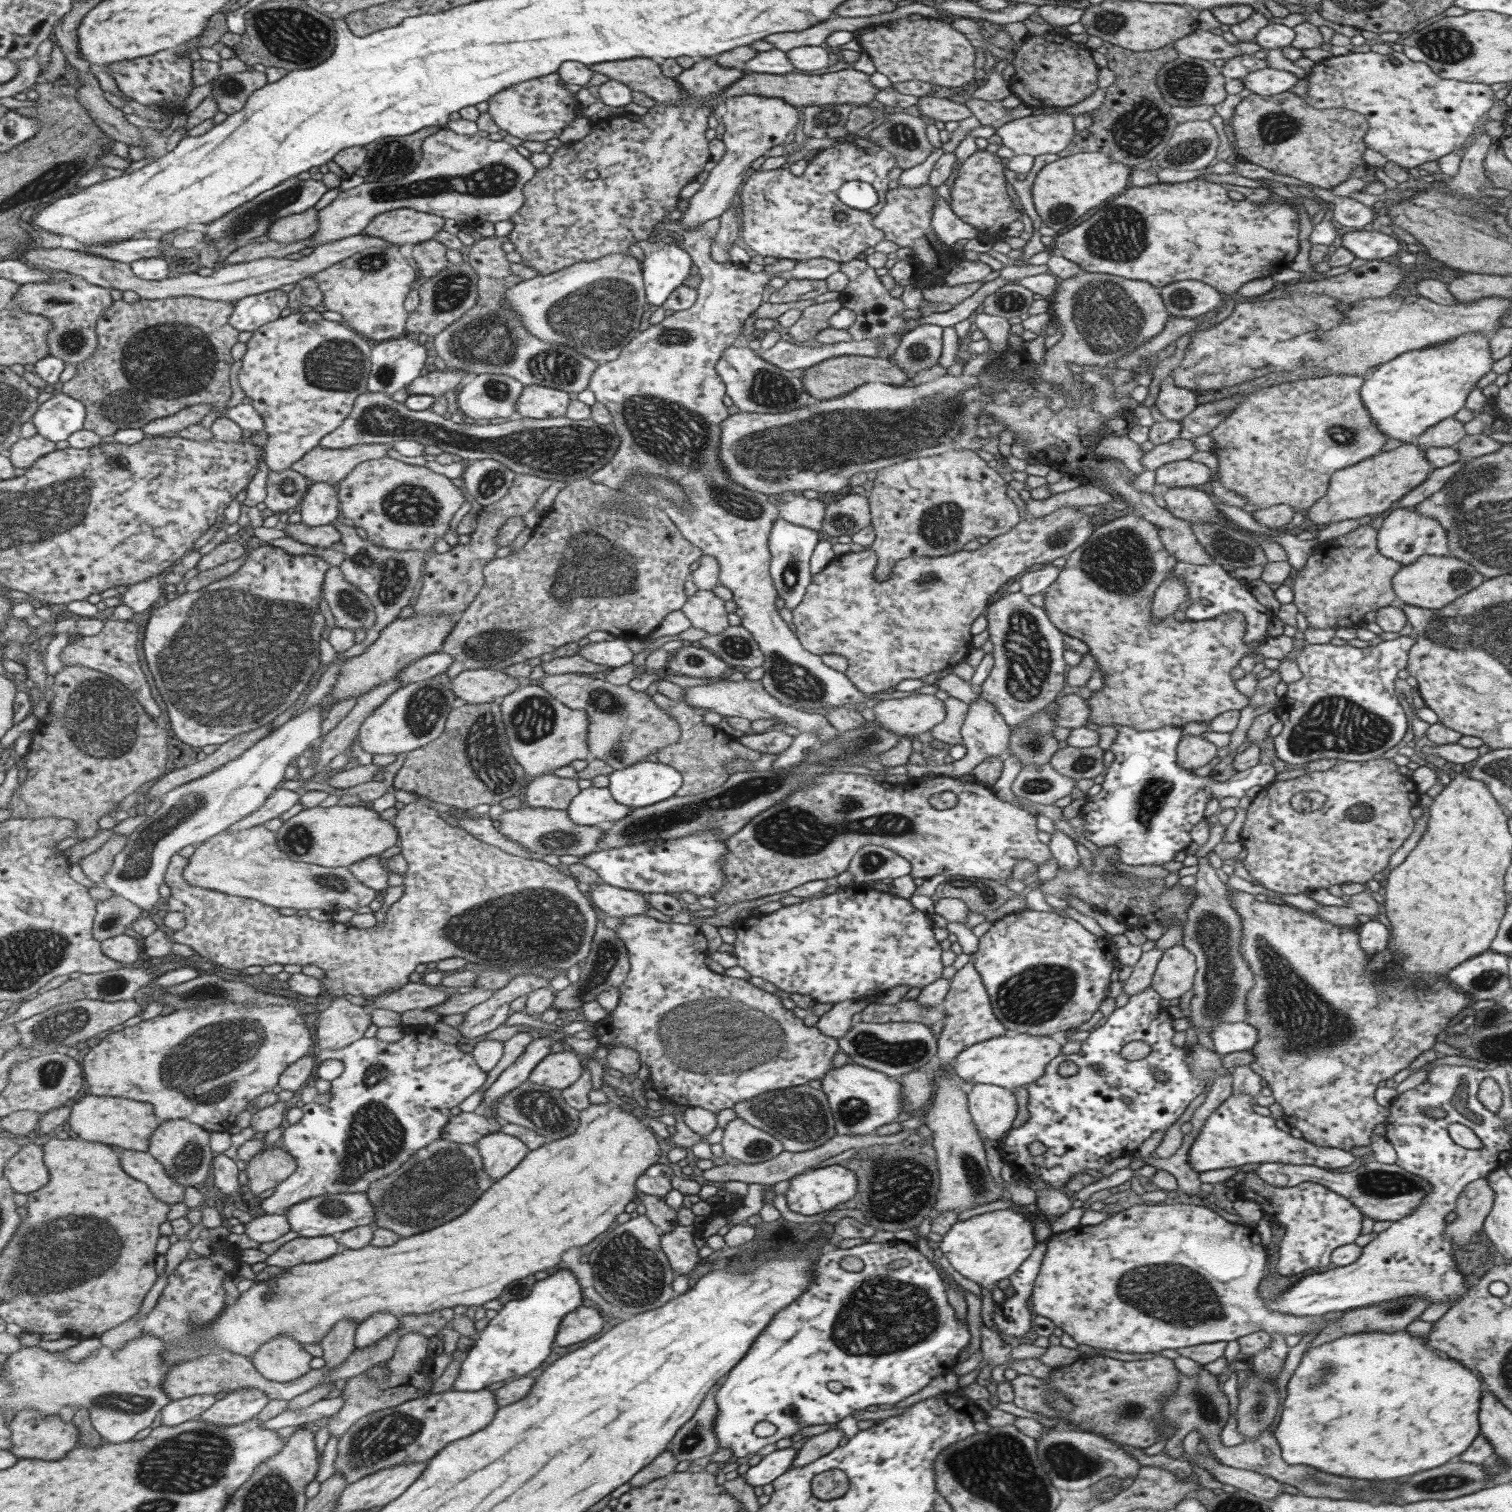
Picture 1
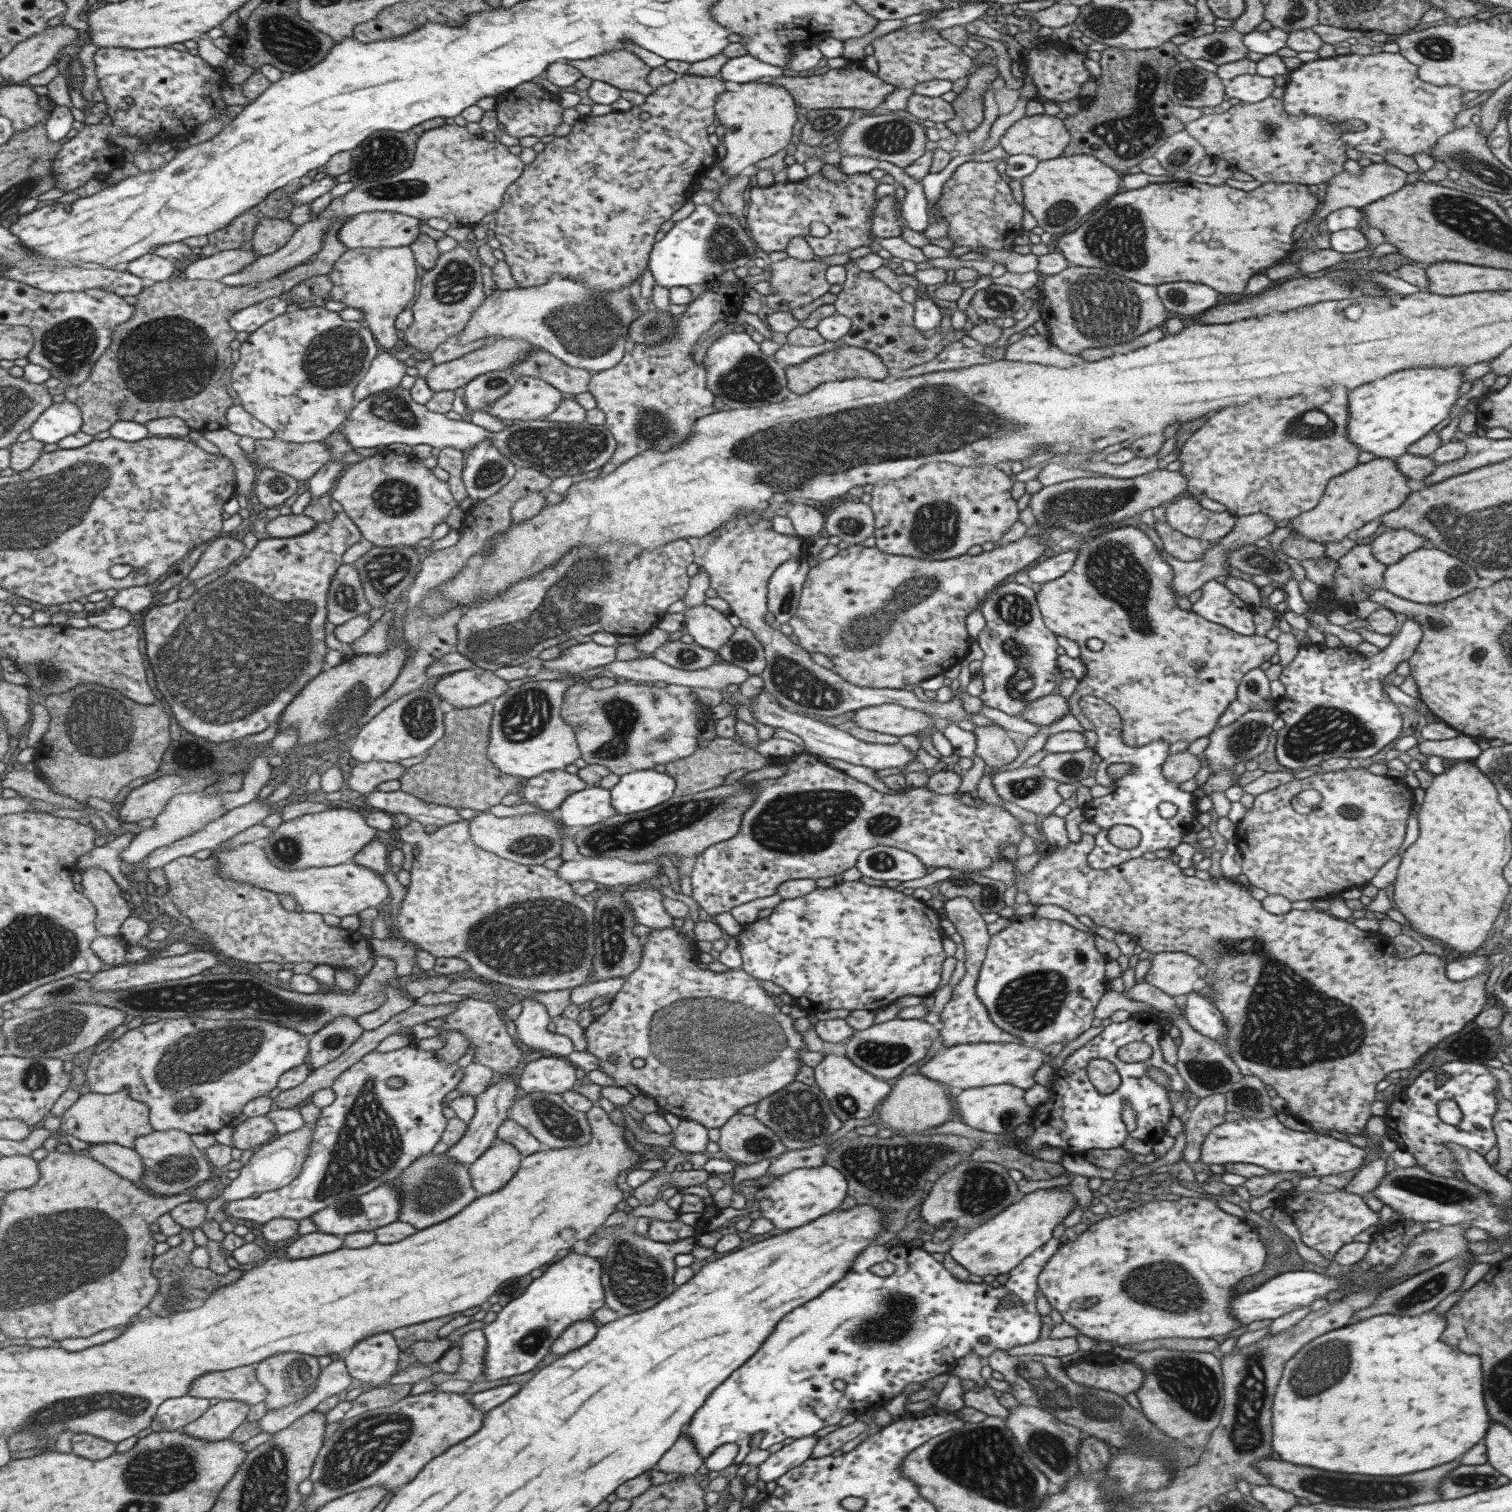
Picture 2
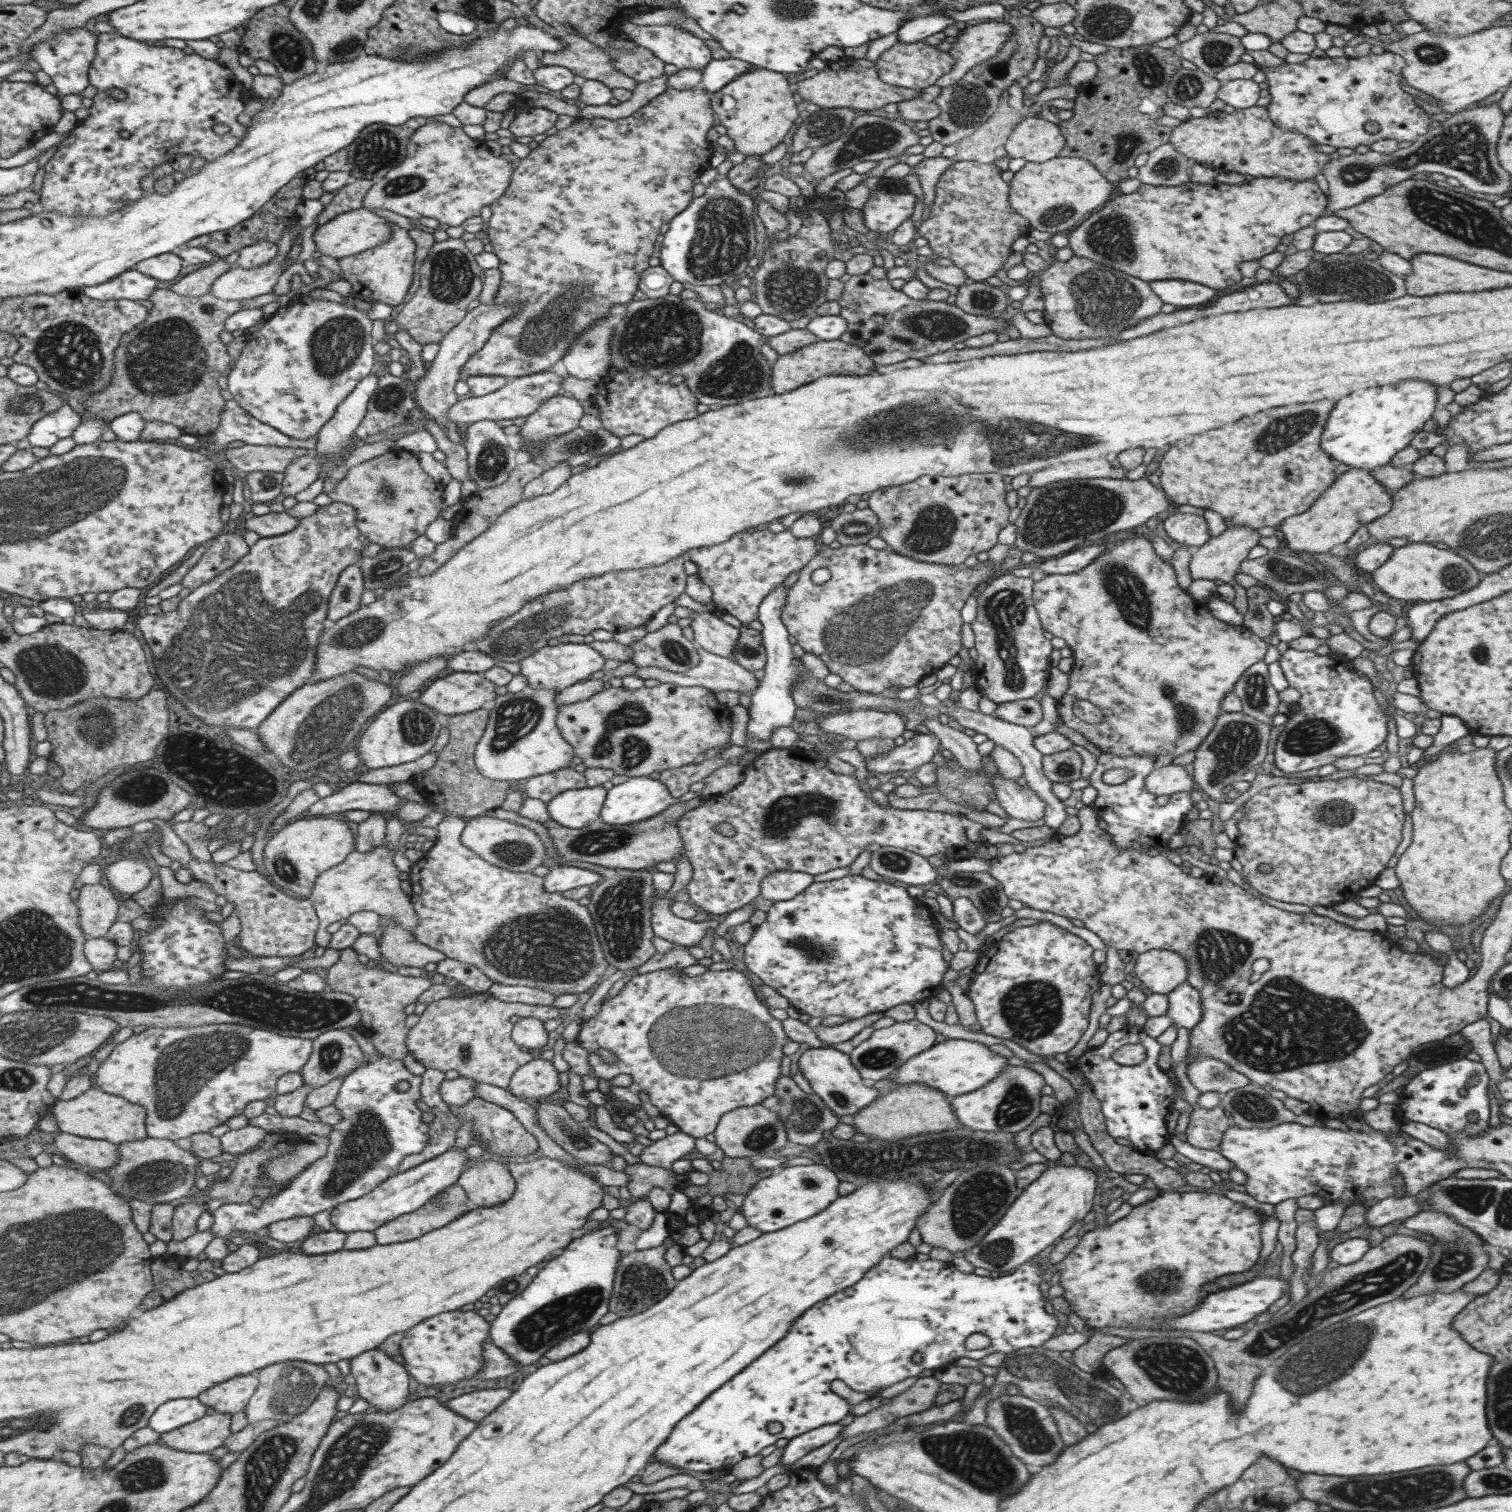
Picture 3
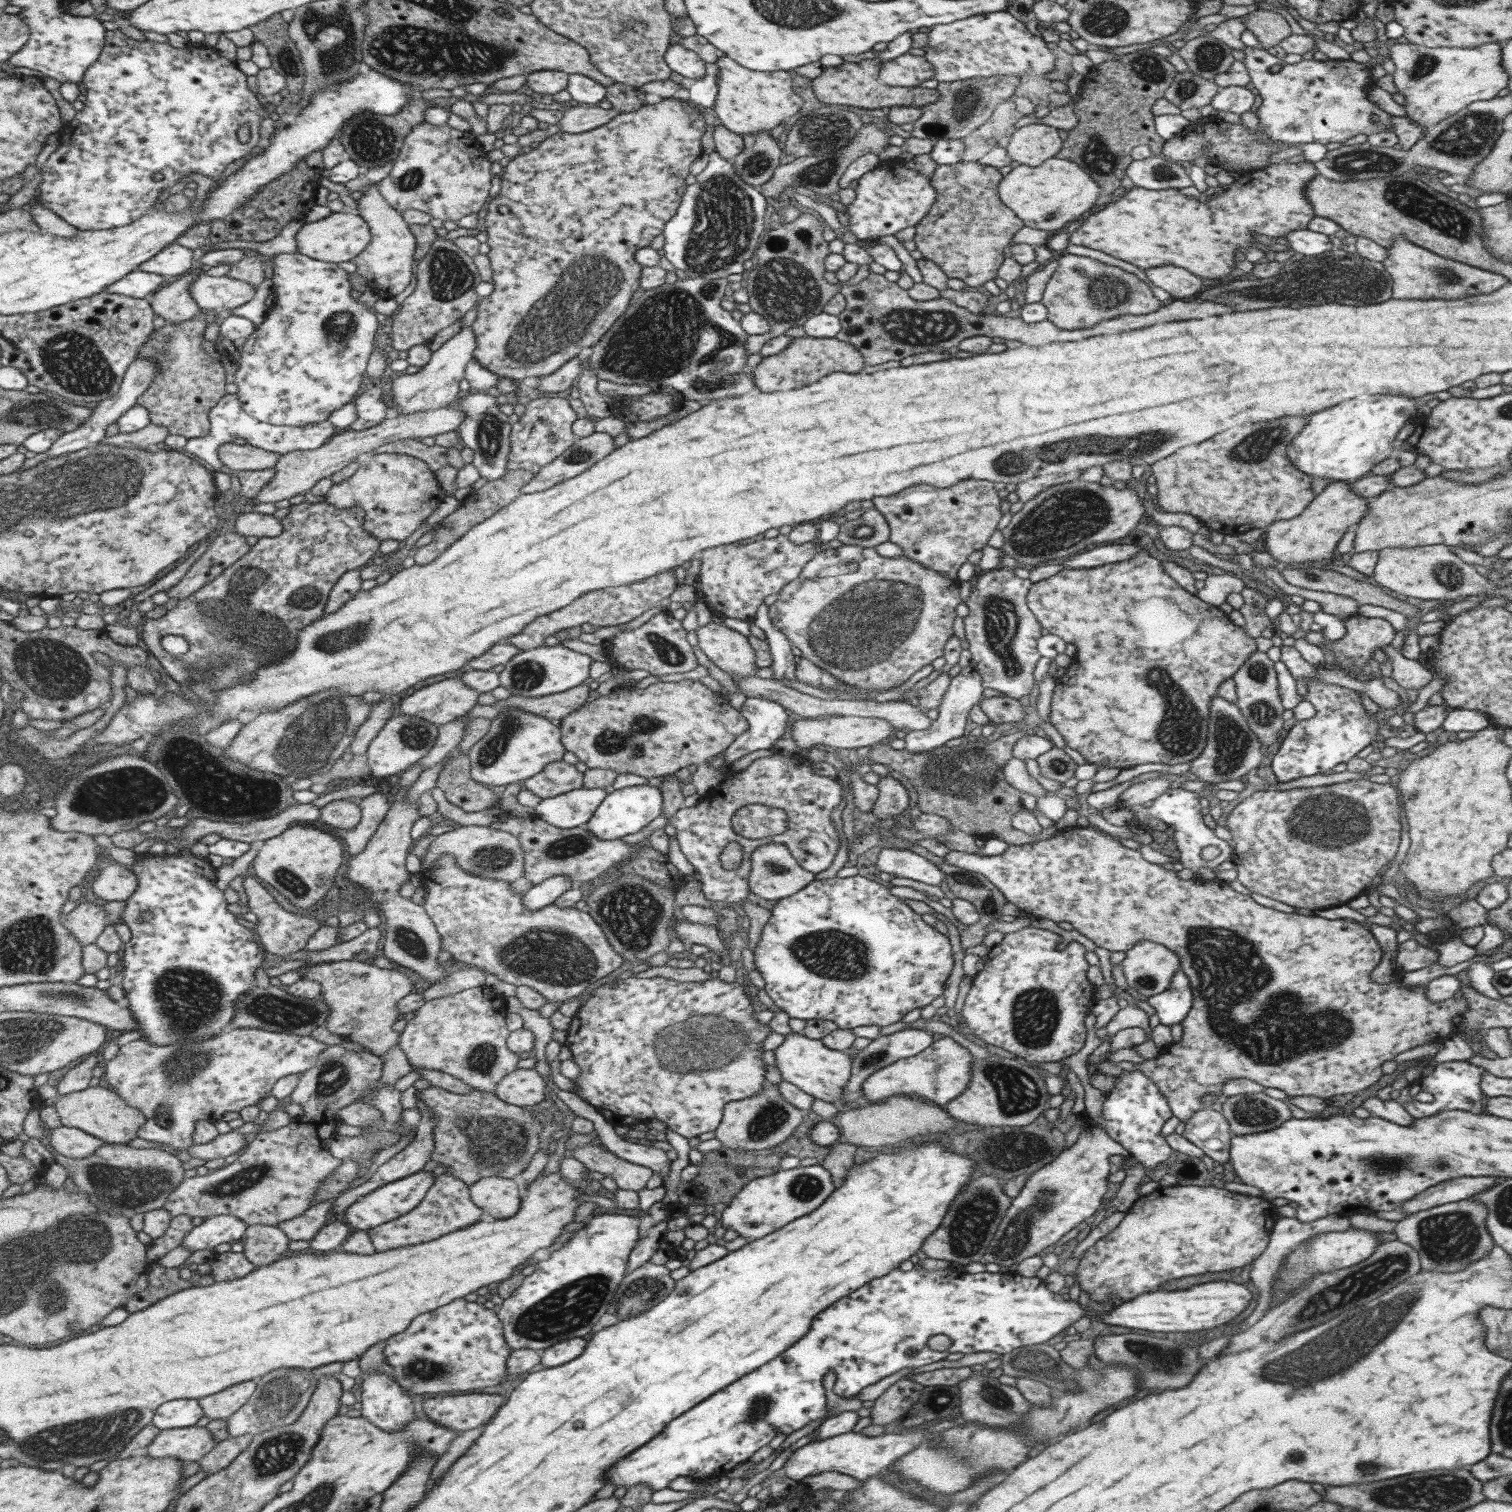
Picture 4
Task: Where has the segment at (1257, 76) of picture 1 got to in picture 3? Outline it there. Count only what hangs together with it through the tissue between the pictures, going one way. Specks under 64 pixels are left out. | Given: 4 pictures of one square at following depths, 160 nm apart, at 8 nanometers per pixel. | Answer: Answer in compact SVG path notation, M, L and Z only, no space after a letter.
M1252 79L1228 80L1217 89L1216 98L1233 108L1249 108L1255 106L1261 86L1262 84L1253 82Z

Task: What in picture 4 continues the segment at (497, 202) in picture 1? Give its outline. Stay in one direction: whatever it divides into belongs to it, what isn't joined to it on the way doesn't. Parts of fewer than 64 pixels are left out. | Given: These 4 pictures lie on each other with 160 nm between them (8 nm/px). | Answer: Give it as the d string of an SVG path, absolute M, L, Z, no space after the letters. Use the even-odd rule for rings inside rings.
M423 122L413 126L403 139L403 144L392 162L389 174L377 182L377 192L380 192L384 200L397 211L415 209L441 222L455 222L468 214L479 211L489 197L491 165L487 161L487 152L475 138L460 134L447 124L433 126ZM200 275L190 286L190 293L202 309L233 309L247 304L255 296L255 286L230 275Z

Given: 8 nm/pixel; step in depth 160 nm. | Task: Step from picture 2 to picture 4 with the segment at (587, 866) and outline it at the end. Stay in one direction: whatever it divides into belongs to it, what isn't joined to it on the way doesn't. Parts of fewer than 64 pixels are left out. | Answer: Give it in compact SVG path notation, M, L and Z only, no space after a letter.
M552 876L539 884L533 883L522 895L522 905L527 910L541 910L553 903L562 892L573 887L568 876Z

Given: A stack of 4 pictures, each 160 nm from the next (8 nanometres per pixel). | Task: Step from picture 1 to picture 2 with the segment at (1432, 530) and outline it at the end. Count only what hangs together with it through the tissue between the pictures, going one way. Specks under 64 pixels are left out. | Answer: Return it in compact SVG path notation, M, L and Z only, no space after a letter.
M1406 528L1383 529L1371 545L1373 558L1381 564L1390 565L1402 559L1402 556L1423 548L1423 536L1417 536Z

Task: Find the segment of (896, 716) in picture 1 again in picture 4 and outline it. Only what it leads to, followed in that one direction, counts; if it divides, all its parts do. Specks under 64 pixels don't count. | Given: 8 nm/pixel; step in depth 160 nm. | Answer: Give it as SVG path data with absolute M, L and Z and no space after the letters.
M827 715L795 720L788 730L790 730L792 742L803 749L809 749L817 744L833 749L858 749L879 744L881 740L890 738L892 731L896 732L898 729L889 725L885 720L875 718Z

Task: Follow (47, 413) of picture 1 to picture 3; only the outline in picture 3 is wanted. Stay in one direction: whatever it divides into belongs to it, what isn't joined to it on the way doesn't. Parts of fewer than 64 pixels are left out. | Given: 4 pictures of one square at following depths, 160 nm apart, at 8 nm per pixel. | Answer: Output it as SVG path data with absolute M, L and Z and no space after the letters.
M65 402L57 412L52 412L36 422L27 439L31 446L51 448L60 440L71 437L82 419L83 416Z

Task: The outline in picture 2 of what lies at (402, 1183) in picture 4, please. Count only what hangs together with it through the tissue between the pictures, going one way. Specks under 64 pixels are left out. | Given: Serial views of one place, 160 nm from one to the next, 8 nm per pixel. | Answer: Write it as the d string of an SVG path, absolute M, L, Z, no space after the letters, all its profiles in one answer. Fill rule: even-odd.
M515 1074L507 1075L495 1085L489 1085L481 1094L475 1097L474 1115L468 1122L461 1138L446 1151L447 1157L453 1159L455 1163L463 1163L463 1165L469 1166L479 1157L479 1154L489 1148L493 1138L496 1138L497 1127L508 1116L513 1096L520 1092L516 1085L517 1079L518 1077ZM384 1183L365 1195L347 1196L335 1204L323 1208L321 1212L317 1212L317 1215L311 1218L317 1224L319 1231L327 1234L344 1236L352 1232L373 1232L375 1229L385 1227L397 1220L402 1206L400 1200L401 1196L393 1188L393 1184Z

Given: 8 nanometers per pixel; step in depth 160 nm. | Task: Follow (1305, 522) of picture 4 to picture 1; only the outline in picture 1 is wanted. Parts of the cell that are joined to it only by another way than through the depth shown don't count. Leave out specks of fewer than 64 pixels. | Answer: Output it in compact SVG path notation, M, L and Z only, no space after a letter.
M1411 443L1400 446L1362 460L1357 464L1333 472L1328 479L1326 493L1307 509L1307 520L1311 524L1331 524L1340 520L1357 520L1361 516L1385 514L1391 502L1399 500L1412 488L1421 484L1433 467L1424 459L1425 448Z

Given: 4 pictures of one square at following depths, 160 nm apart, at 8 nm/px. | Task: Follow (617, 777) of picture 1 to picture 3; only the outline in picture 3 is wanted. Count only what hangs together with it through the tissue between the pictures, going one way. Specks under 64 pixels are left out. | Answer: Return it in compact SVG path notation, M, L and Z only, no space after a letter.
M648 776L629 777L625 782L606 790L603 806L599 812L599 820L609 825L629 825L655 817L675 803L677 803L675 797L671 796L667 787L657 779L650 779Z

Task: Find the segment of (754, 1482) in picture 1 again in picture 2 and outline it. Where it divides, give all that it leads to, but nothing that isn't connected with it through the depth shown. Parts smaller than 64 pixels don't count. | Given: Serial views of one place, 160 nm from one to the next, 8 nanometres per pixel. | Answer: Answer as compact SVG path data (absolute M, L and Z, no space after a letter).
M814 1435L793 1439L792 1443L783 1445L779 1450L770 1454L758 1465L758 1478L763 1482L771 1482L785 1474L790 1468L810 1458L813 1447L818 1443Z

